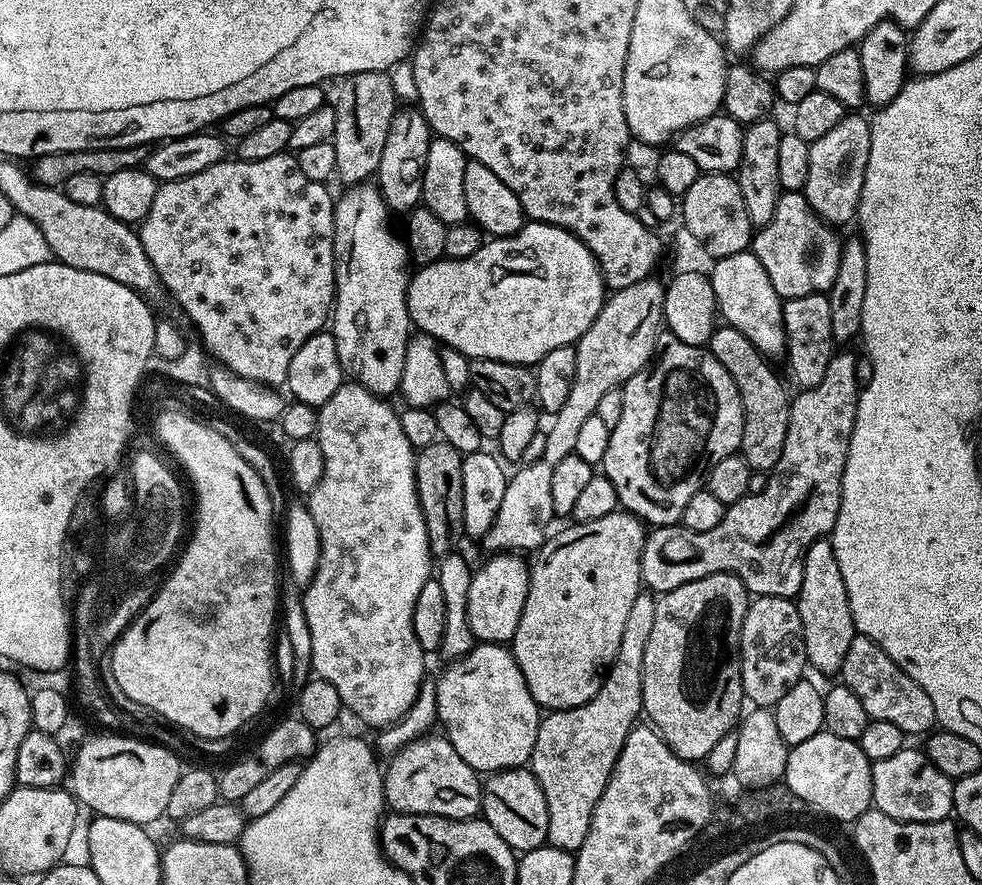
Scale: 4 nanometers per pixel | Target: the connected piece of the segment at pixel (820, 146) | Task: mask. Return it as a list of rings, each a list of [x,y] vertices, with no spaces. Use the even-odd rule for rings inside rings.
[[[845,114],[838,126],[833,126],[827,134],[822,134],[822,138],[809,143],[810,174],[806,174],[806,186],[802,191],[812,211],[826,224],[841,226],[840,224],[848,224],[851,220],[853,223],[866,178],[866,162],[870,158],[871,129],[871,123],[867,119],[863,120],[860,114]]]

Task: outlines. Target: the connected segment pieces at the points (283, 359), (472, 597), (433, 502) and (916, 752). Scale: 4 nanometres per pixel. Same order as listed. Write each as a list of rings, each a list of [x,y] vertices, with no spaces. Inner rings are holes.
[[[281,154],[274,158],[262,158],[258,162],[225,158],[220,163],[202,170],[199,174],[190,174],[190,178],[165,180],[157,187],[154,202],[146,218],[138,225],[138,235],[146,258],[154,266],[165,293],[176,299],[176,304],[188,315],[190,323],[196,327],[204,348],[213,356],[217,365],[230,369],[255,384],[280,386],[288,379],[290,358],[298,354],[302,342],[315,332],[321,331],[329,323],[330,313],[336,298],[336,255],[334,254],[334,196],[327,192],[324,184],[308,180],[302,170],[298,170],[295,155]]]
[[[501,552],[487,557],[489,560],[473,571],[469,596],[466,598],[466,619],[475,639],[482,644],[507,645],[518,630],[522,606],[526,606],[529,561],[523,555]]]
[[[437,438],[432,444],[419,449],[416,453],[416,493],[426,522],[426,538],[433,557],[441,558],[455,553],[456,543],[464,536],[462,522],[462,462],[464,456],[445,440]]]
[[[906,746],[890,758],[872,761],[872,802],[875,811],[902,822],[938,822],[953,815],[952,779],[919,747]]]

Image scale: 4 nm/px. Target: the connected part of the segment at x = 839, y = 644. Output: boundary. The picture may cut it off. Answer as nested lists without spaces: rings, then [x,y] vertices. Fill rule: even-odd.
[[[831,539],[815,540],[806,550],[800,595],[794,601],[801,615],[807,663],[820,672],[839,673],[846,650],[850,650],[850,642],[858,633],[850,614],[850,602],[846,598],[846,582],[842,582],[842,570],[838,566],[838,558],[834,558]]]

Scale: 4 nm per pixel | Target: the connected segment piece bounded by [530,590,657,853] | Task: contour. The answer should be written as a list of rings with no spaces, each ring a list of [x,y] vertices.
[[[641,590],[638,598],[634,598],[630,606],[630,614],[626,617],[626,627],[622,629],[622,642],[618,646],[618,654],[594,698],[590,698],[590,702],[577,708],[549,711],[540,721],[530,770],[538,778],[538,786],[542,786],[542,794],[546,794],[546,810],[550,814],[548,844],[553,848],[575,853],[576,849],[582,846],[586,838],[586,830],[590,830],[590,818],[594,814],[594,806],[598,806],[598,798],[602,798],[602,790],[606,790],[606,782],[610,782],[610,774],[618,762],[618,754],[622,754],[622,746],[630,730],[635,728],[641,719],[644,707],[642,658],[646,654],[646,641],[650,639],[650,630],[654,626],[656,601],[657,597],[648,590]]]

